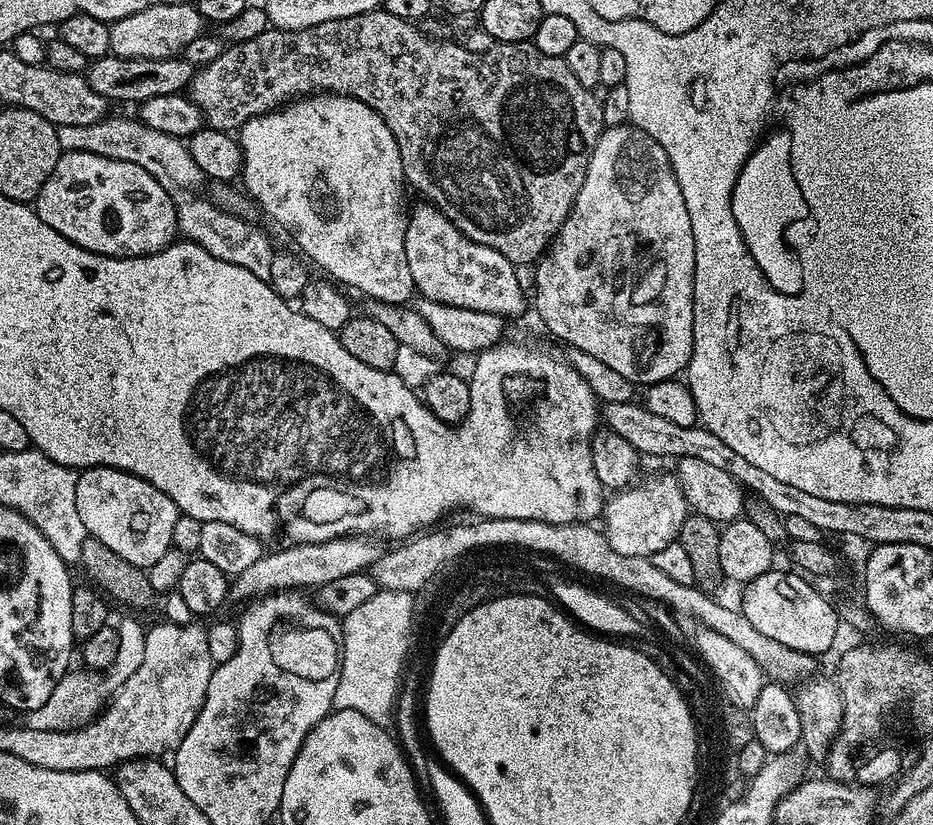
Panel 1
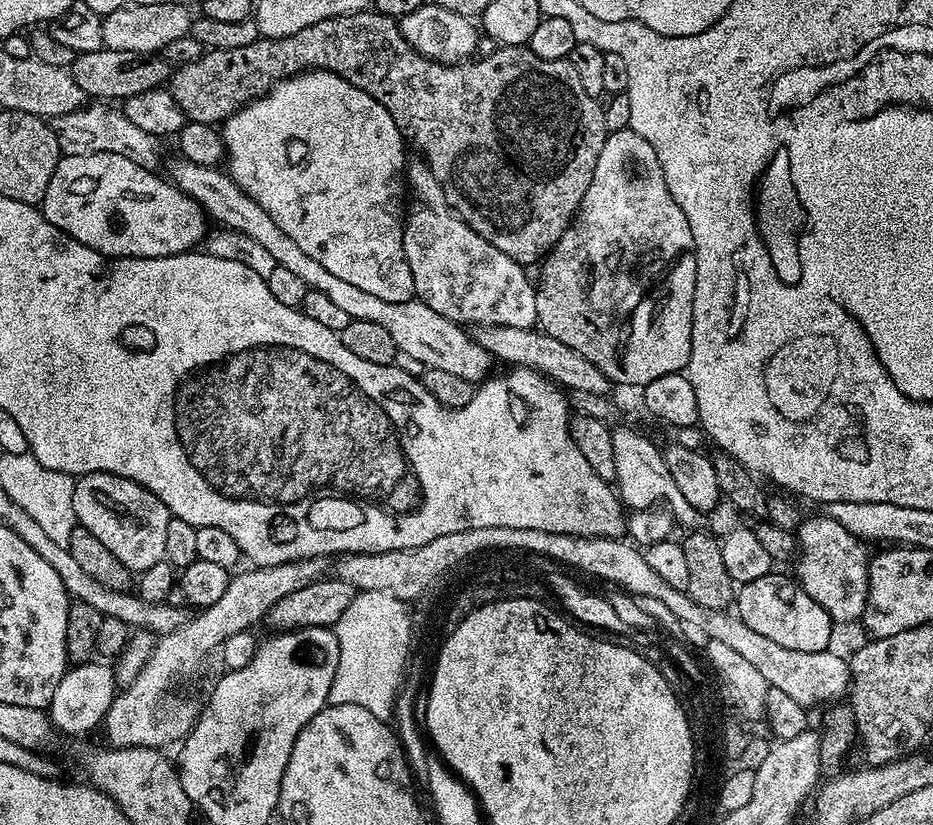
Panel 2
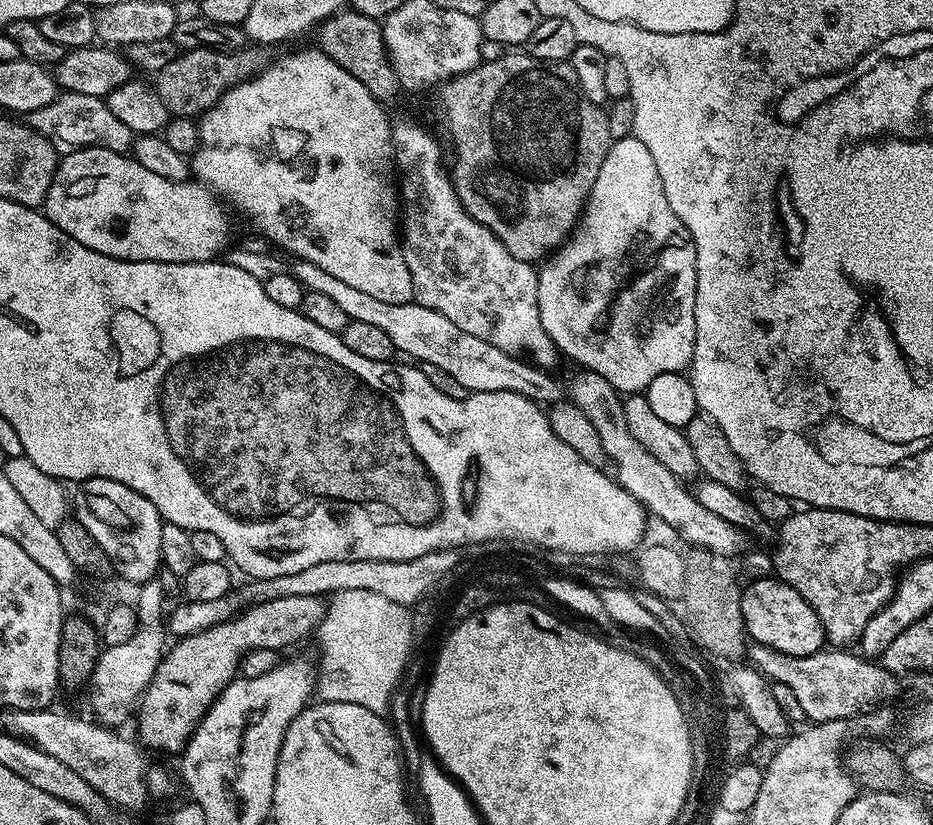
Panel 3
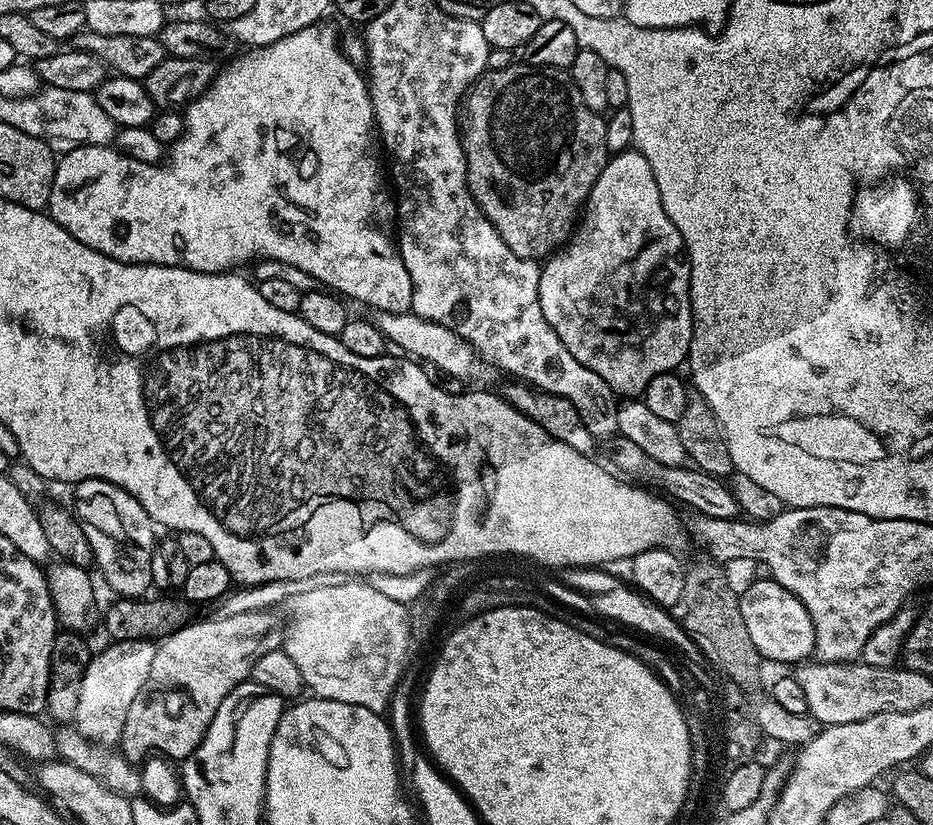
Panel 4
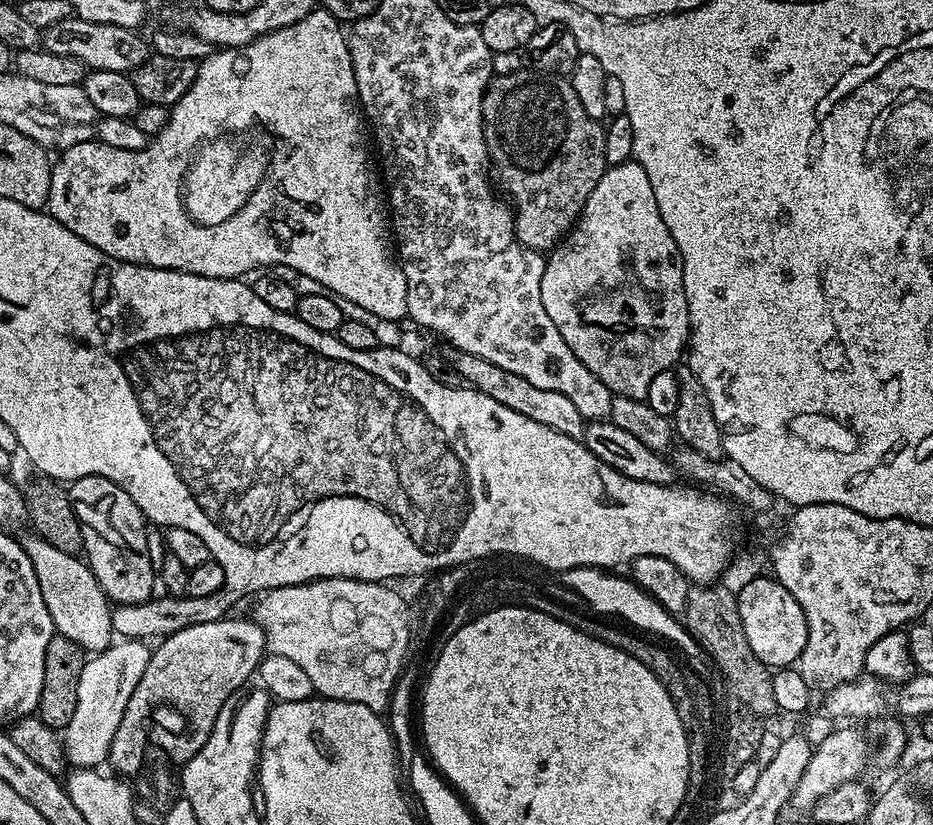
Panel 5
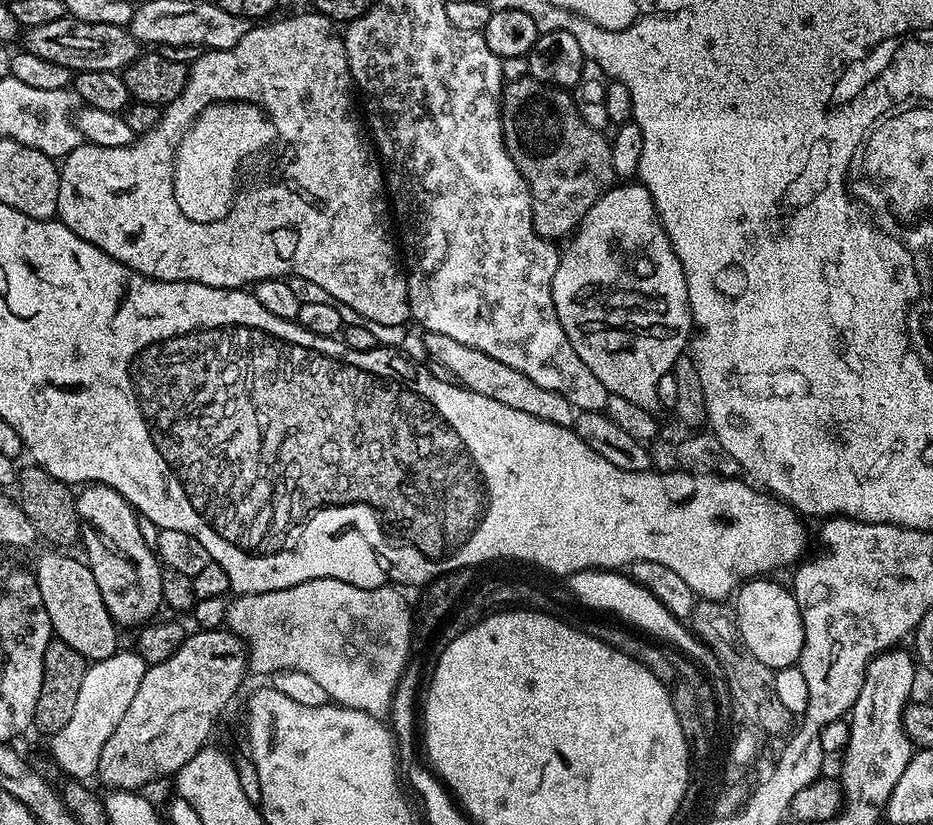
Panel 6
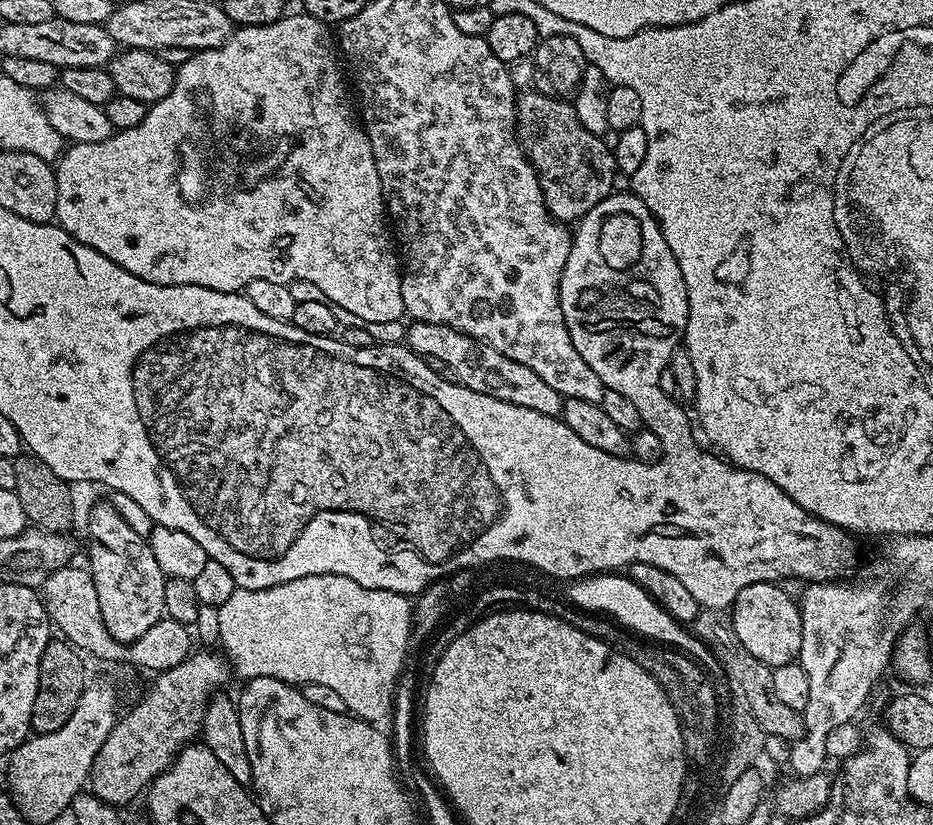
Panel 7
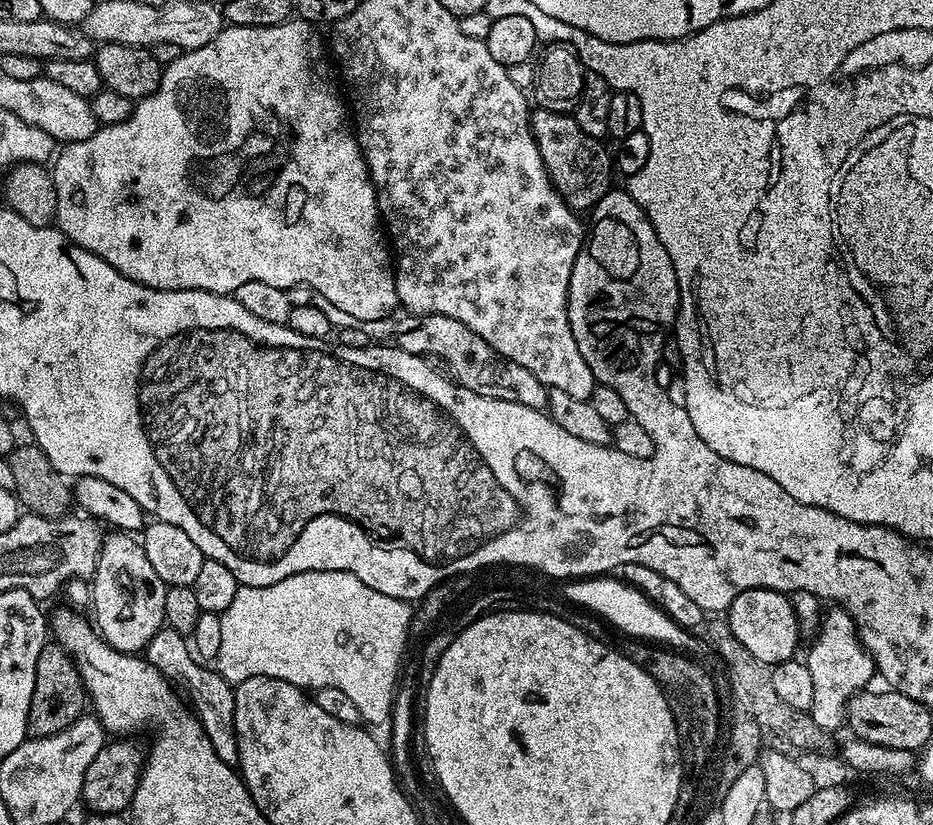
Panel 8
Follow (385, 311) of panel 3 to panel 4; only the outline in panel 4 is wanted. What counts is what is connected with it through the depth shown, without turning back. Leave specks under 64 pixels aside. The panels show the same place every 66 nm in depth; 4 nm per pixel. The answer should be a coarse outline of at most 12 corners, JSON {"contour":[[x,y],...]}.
{"contour":[[376,312],[389,345],[488,386],[497,369],[454,330],[407,312]]}

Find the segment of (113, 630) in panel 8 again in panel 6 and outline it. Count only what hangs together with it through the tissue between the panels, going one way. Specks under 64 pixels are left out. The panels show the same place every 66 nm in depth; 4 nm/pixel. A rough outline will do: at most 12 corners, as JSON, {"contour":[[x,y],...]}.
{"contour":[[81,487],[86,563],[117,625],[162,608],[162,565],[118,490]]}

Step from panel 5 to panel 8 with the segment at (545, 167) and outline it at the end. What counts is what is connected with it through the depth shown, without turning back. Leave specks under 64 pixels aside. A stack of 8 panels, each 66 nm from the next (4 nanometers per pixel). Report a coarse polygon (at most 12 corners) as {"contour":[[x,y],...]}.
{"contour":[[537,107],[534,142],[577,214],[613,187],[613,153],[575,115]]}

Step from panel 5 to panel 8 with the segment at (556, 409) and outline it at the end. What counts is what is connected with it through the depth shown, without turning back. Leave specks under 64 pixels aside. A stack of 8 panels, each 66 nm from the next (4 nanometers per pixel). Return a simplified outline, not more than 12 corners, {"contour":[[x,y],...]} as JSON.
{"contour":[[404,314],[394,344],[474,394],[547,409],[549,389],[466,322]]}

